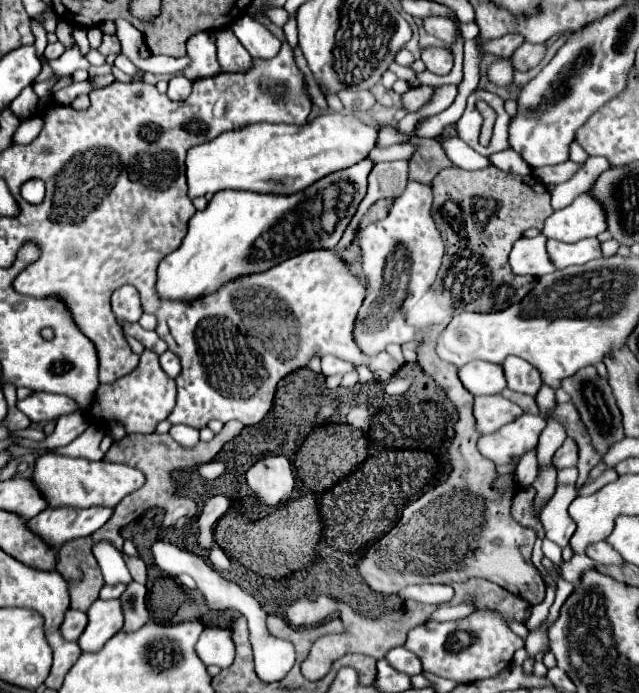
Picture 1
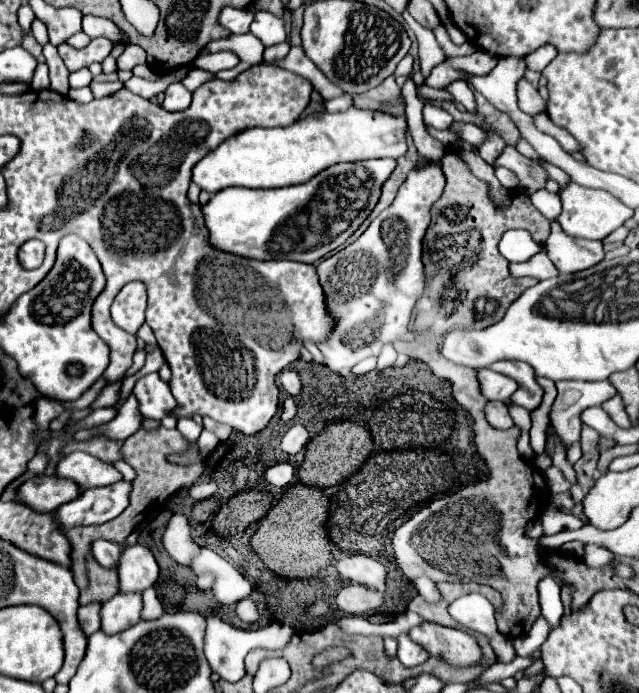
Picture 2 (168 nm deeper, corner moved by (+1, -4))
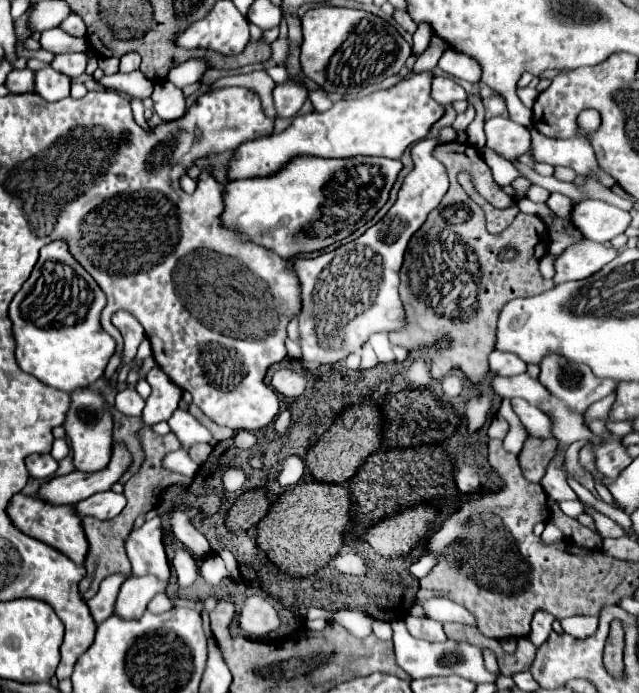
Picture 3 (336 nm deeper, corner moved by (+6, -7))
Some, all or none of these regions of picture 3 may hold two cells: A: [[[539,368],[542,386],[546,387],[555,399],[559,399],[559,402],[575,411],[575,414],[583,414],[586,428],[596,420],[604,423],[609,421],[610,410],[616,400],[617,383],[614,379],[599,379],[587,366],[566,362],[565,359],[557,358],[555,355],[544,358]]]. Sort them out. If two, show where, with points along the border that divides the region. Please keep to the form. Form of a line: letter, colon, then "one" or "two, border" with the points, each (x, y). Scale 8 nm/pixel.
A: two, border (614, 394), (611, 393), (597, 400), (583, 414)

